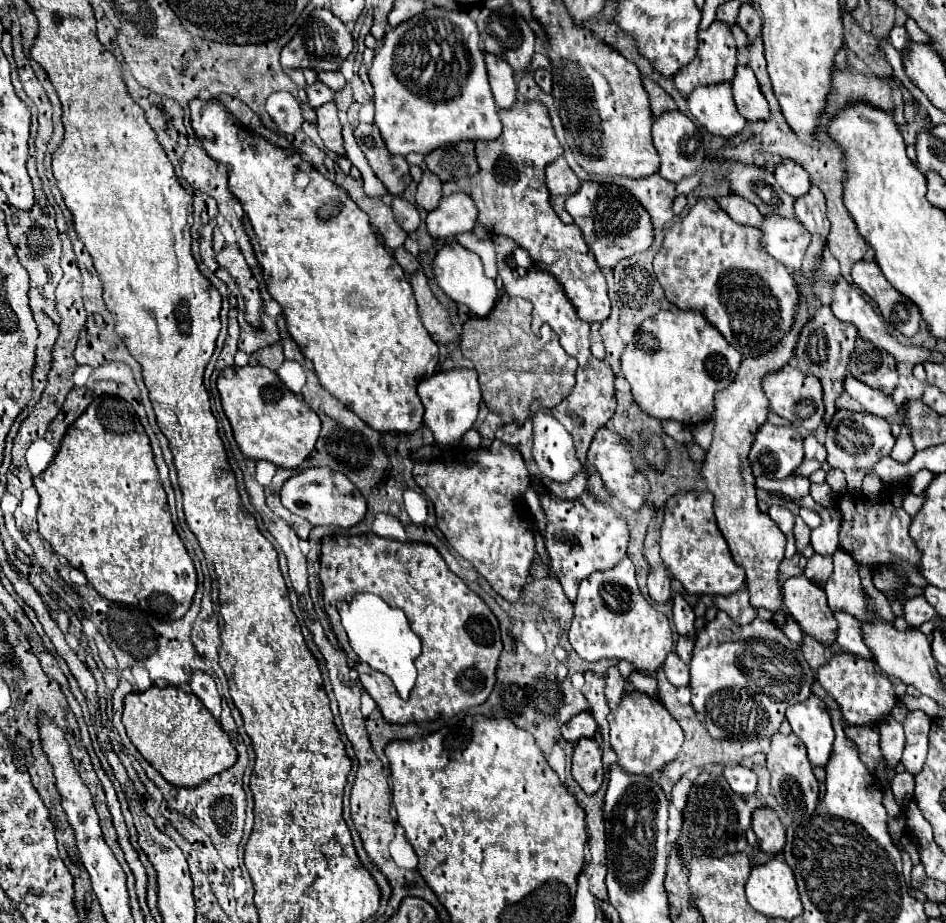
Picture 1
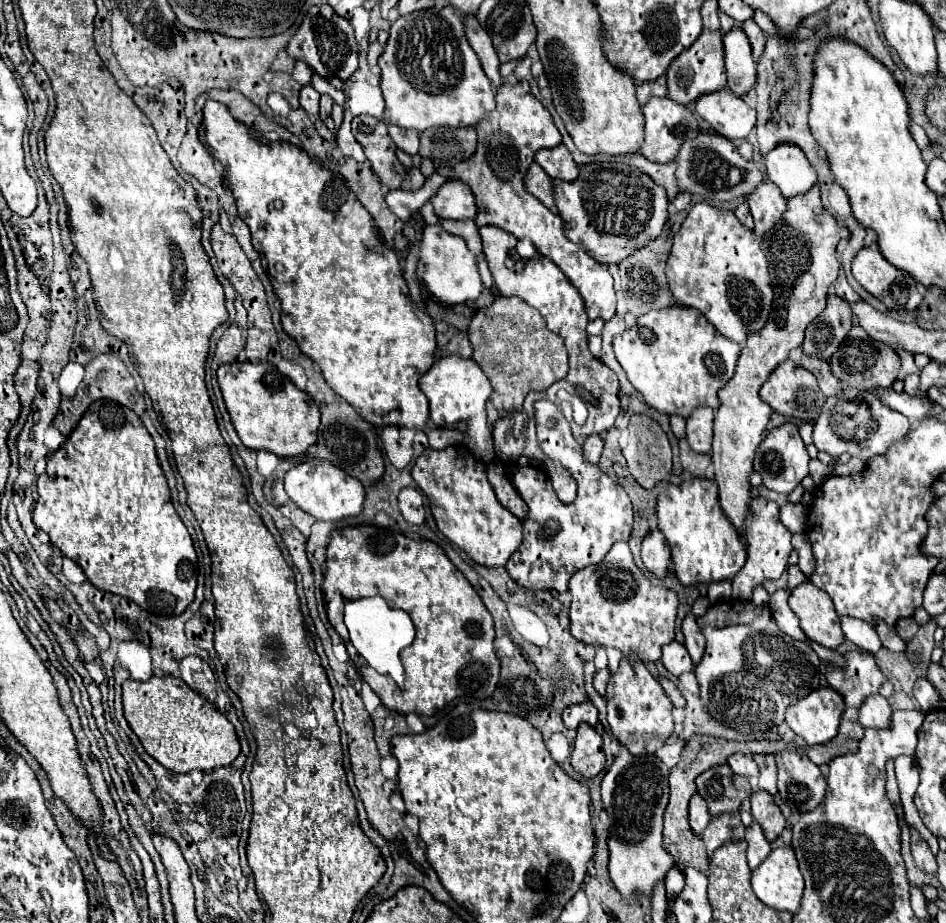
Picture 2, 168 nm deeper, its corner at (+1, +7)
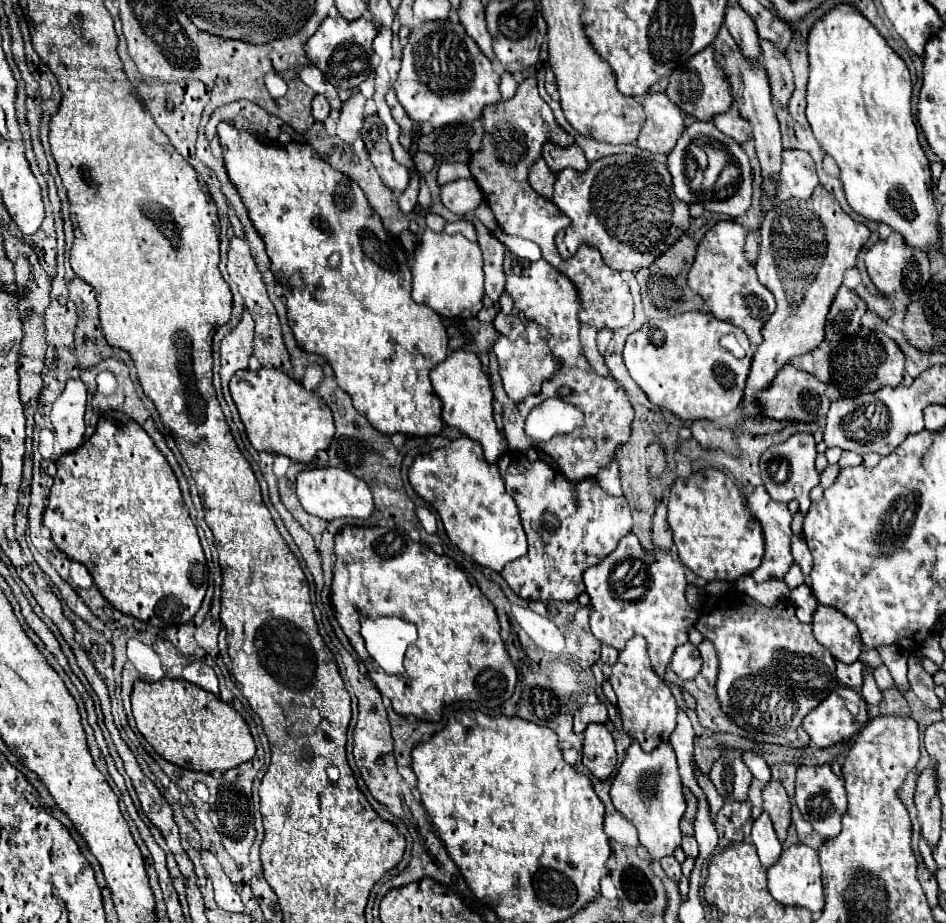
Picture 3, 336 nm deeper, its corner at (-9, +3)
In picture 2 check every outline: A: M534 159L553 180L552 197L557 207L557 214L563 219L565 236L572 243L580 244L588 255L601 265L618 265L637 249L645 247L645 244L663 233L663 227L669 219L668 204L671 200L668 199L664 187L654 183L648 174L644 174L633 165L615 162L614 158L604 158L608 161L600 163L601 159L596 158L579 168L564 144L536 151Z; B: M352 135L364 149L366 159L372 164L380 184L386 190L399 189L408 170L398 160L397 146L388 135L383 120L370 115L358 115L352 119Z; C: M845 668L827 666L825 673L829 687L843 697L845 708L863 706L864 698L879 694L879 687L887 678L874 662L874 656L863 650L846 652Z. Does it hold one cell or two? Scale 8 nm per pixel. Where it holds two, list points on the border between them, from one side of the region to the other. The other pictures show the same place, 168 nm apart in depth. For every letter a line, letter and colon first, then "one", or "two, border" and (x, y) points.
A: two, border (579, 168), (574, 180), (552, 179)
B: one
C: one

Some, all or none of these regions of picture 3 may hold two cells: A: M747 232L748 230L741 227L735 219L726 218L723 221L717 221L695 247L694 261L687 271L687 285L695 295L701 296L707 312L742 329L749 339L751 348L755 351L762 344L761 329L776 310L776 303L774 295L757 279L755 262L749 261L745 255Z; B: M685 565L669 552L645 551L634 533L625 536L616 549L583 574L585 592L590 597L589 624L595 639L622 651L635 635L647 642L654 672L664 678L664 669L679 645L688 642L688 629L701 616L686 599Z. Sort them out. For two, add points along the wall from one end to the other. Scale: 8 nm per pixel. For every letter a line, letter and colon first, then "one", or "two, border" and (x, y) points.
A: one
B: one

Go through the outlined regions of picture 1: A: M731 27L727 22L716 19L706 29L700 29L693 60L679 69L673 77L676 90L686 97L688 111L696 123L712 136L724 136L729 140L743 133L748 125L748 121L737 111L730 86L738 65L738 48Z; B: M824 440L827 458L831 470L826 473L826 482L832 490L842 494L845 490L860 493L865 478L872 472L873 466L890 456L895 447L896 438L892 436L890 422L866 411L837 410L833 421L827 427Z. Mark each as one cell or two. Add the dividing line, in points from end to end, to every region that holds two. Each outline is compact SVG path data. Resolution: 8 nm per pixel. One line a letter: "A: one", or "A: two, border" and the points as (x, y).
A: two, border (729, 83), (727, 81), (719, 81), (700, 84), (687, 97)
B: two, border (831, 469), (835, 468), (841, 472), (845, 478), (846, 489)

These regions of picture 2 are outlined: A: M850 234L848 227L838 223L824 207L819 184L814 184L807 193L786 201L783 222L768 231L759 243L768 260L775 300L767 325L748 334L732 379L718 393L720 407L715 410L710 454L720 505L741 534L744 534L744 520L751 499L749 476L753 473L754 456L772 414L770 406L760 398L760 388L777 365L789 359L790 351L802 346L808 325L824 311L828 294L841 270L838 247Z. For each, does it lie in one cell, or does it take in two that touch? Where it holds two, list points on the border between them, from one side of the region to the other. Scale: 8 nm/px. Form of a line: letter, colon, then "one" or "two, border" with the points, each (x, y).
A: one

